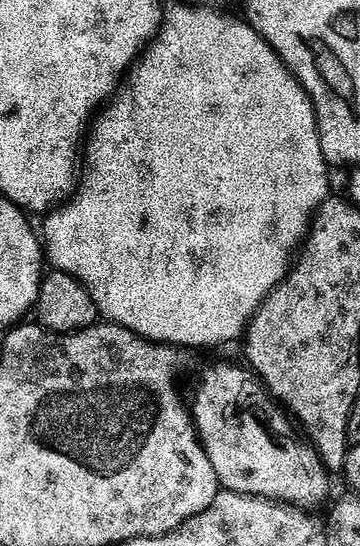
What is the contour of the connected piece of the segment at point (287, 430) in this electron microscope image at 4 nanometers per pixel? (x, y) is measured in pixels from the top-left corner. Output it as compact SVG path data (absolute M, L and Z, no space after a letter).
M215 364L205 369L203 381L195 392L195 405L192 403L189 408L199 442L220 485L242 496L259 496L262 500L315 510L311 508L317 507L327 496L329 473L323 461L318 452L295 437L288 413L262 383L243 368Z

